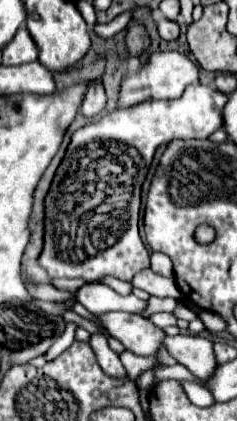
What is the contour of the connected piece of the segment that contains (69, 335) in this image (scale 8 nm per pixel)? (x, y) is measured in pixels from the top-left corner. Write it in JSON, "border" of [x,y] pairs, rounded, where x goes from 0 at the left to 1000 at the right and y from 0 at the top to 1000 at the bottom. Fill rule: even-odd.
{"border":[[[283,765],[283,784],[249,798],[249,808],[198,831],[198,855],[224,855],[241,850],[308,808],[316,808],[316,784],[325,784],[325,770],[316,765]]]}

